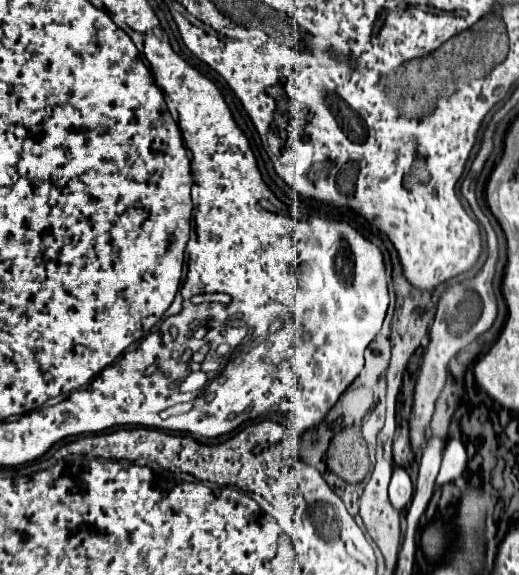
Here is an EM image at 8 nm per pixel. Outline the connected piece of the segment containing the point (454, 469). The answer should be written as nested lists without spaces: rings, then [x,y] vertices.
[[[450,439],[444,447],[444,457],[442,457],[442,467],[438,473],[436,483],[444,485],[450,483],[466,471],[468,465],[468,456],[464,443],[460,439]]]

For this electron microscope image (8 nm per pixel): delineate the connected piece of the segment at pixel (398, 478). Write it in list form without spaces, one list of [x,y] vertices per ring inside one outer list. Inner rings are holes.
[[[396,467],[392,473],[392,481],[390,481],[390,503],[394,509],[402,511],[410,499],[412,499],[412,481],[408,477],[408,473],[402,467]]]

